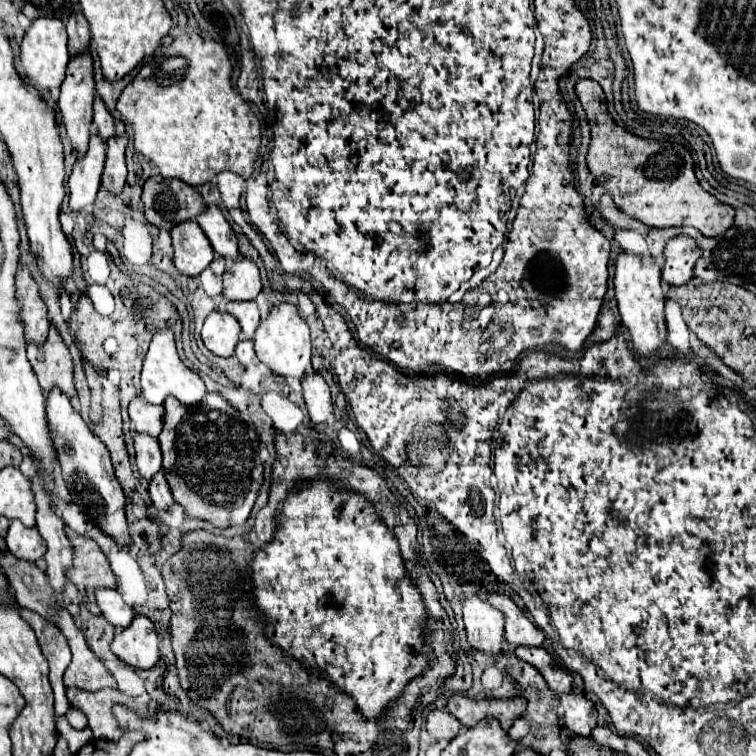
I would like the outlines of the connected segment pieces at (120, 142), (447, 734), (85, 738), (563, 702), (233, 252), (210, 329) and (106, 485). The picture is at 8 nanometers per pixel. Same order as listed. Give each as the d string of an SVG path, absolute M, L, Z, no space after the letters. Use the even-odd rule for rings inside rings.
M126 135L110 139L106 143L106 165L102 173L102 187L110 193L110 197L116 197L122 193L126 185L126 161L124 161L124 149L126 149Z
M432 711L426 729L436 741L452 741L460 729L460 721L448 711Z
M65 716L59 717L56 720L56 728L59 735L67 740L68 748L72 754L78 753L90 739L94 739L89 727L81 731L75 730L68 724Z
M576 693L560 695L560 707L564 713L564 725L576 735L590 735L596 725L596 707L590 699Z
M212 205L212 207L204 209L196 221L220 257L230 259L230 261L238 259L238 241L232 233L230 223L224 219L224 215L218 207Z
M210 313L202 327L202 341L218 357L230 357L238 343L238 321L228 313Z
M54 389L46 401L46 415L50 423L50 435L58 453L58 463L62 471L62 479L72 495L72 501L80 507L88 523L100 529L104 535L114 539L122 547L130 547L132 537L126 519L126 497L114 475L114 467L110 461L110 453L104 443L90 431L84 419L74 411L68 397Z

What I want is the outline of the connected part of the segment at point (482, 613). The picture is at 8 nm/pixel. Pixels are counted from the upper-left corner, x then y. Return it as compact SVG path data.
M474 597L464 603L464 625L466 625L468 643L474 649L490 657L502 653L504 617L498 609Z

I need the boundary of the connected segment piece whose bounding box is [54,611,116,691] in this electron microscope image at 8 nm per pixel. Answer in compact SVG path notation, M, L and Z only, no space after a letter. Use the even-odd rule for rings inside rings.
M58 611L56 625L62 627L62 635L68 639L72 661L64 673L64 687L76 687L84 691L98 691L104 687L116 687L114 677L108 673L104 663L90 651L82 631L76 627L68 611Z

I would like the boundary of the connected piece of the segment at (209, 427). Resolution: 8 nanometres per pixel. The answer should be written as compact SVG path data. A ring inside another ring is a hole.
M208 393L202 403L194 407L186 407L178 403L178 399L168 397L164 401L164 429L158 437L162 455L164 455L164 471L174 501L184 509L186 515L212 523L214 527L232 527L244 525L250 517L250 511L258 499L258 491L264 483L264 467L260 459L260 439L252 423L246 423L240 413L218 393Z

